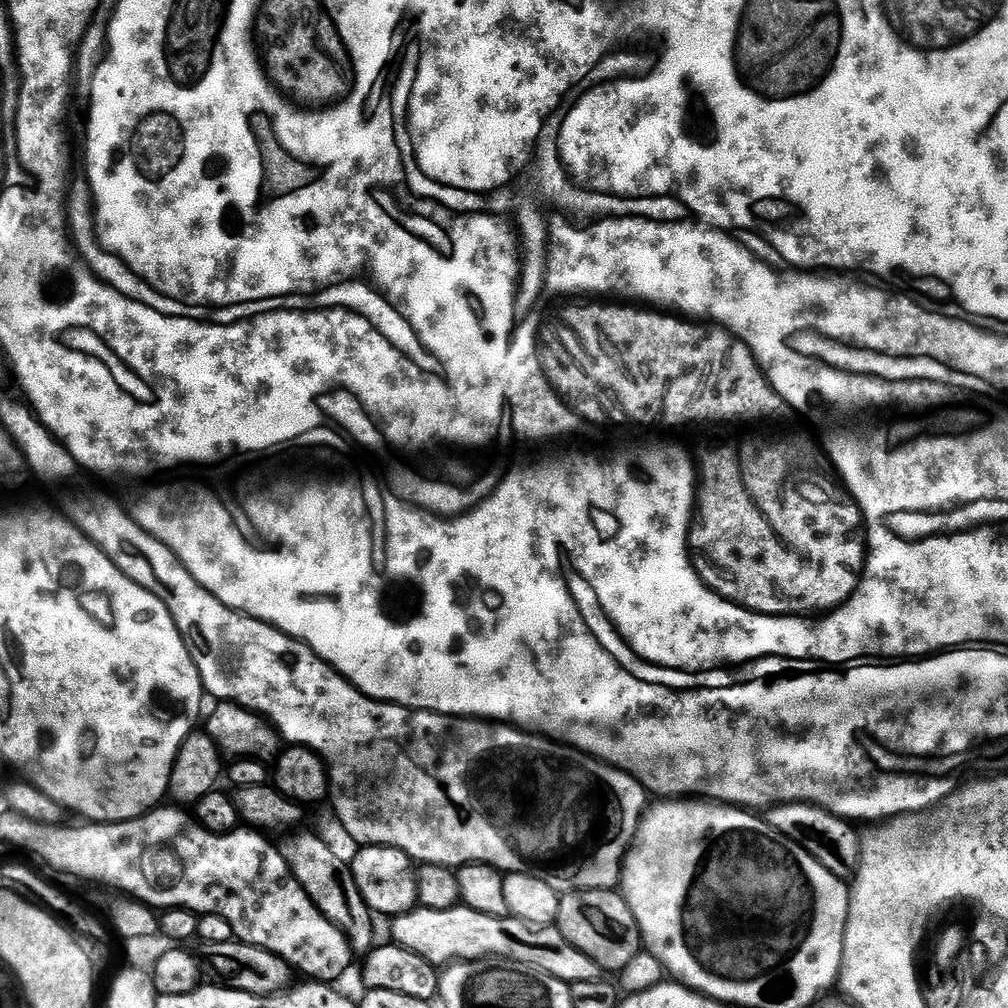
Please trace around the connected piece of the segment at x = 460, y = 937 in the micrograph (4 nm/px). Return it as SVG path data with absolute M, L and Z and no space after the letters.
M417 906L412 911L395 917L391 924L391 939L395 943L437 966L447 966L453 962L503 958L531 964L538 970L549 972L554 978L565 980L569 986L577 984L580 980L598 980L602 976L601 968L593 960L586 958L586 954L582 954L578 946L570 946L570 942L566 942L559 928L550 924L538 926L511 914L494 918L490 914L478 914L478 910L470 910L463 906L450 910L430 910Z

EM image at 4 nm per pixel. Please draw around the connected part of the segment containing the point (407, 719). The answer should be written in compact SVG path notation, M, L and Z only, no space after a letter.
M100 504L100 508L92 508L92 512L88 512L88 530L85 534L91 537L111 560L116 561L116 565L131 580L138 582L138 586L151 592L162 593L164 605L171 610L178 630L188 641L188 649L198 666L198 674L204 683L205 693L211 699L213 696L213 701L241 704L243 708L249 708L250 711L257 712L269 721L289 745L310 748L313 752L320 753L320 757L328 766L330 805L332 804L333 810L336 811L336 816L340 819L345 834L350 839L357 840L357 845L387 844L390 848L402 850L407 856L411 856L413 861L421 865L443 864L446 868L456 870L461 864L489 864L490 867L498 868L505 874L528 872L532 876L542 878L542 882L554 886L554 890L561 894L615 889L619 885L620 874L624 871L624 857L627 856L628 849L632 847L632 840L636 837L640 818L646 811L646 803L644 804L646 789L628 772L613 768L611 764L604 764L594 759L593 756L586 756L577 748L569 748L556 743L555 740L549 740L547 736L526 732L504 722L489 722L462 716L443 716L437 712L417 712L397 704L385 704L383 700L375 700L362 694L303 640L295 640L272 624L262 622L253 616L247 616L246 613L223 604L210 590L197 582L194 574L161 540L154 538L137 520L128 524L128 520L124 520L124 516L116 512L116 508L104 508L104 504Z

